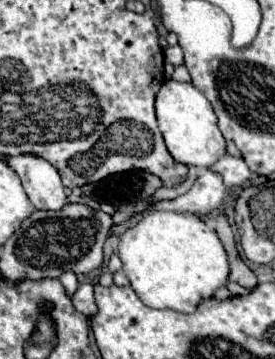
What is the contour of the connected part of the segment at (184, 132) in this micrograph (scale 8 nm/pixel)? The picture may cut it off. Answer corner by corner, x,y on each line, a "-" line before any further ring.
168,79
156,97
156,117
170,155
182,165
210,167
226,155
226,141
218,129
216,113
210,101
192,85

